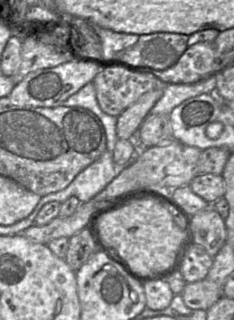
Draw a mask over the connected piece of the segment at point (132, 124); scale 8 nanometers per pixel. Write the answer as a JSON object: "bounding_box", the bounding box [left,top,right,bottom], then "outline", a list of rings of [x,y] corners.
{"bounding_box":[116,81,170,140],"outline":[[[161,81],[161,87],[143,94],[117,117],[116,134],[118,139],[130,140],[133,137],[153,106],[162,97],[164,87],[167,84],[170,83],[163,83]]]}

